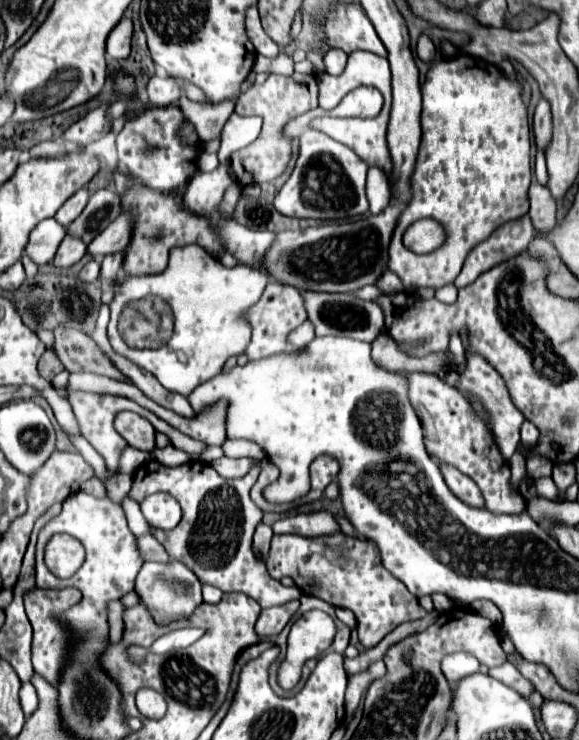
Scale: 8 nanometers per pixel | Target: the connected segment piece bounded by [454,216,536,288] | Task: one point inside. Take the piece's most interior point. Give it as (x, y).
(512, 238)

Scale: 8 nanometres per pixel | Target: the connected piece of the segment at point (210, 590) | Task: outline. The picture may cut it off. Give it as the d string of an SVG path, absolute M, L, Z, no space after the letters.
M204 584L204 586L202 586L202 596L204 596L204 602L216 604L216 602L220 602L222 594L224 594L224 592L222 592L220 588L216 588L216 586L210 586L210 584Z

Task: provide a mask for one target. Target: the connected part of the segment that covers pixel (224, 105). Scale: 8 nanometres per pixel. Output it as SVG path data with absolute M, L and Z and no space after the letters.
M182 96L182 100L178 100L178 106L196 128L200 140L208 142L220 134L226 118L234 112L236 100L224 100L218 104L198 104Z

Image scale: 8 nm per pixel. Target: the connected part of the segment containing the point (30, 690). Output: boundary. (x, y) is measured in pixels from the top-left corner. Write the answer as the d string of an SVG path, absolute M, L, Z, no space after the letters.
M24 682L20 688L20 702L24 708L24 714L30 716L30 712L34 712L34 708L38 706L38 698L36 698L36 690L30 682Z

